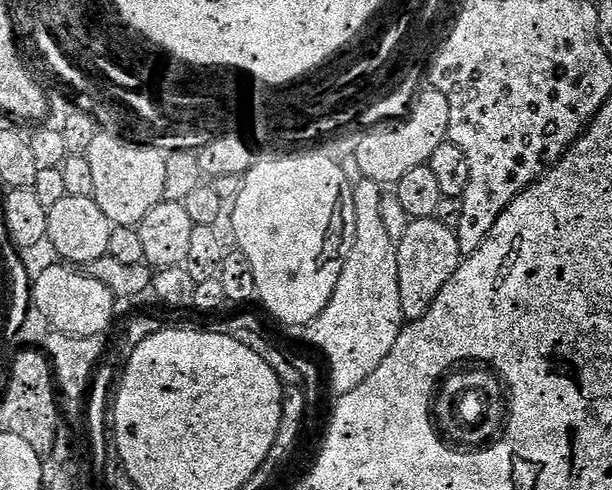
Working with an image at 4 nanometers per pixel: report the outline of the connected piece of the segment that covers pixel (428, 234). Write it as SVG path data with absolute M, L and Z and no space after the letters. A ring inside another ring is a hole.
M439 219L412 220L405 230L404 237L399 237L396 244L396 269L398 286L402 294L402 310L405 321L411 322L422 318L426 310L438 298L442 286L460 269L462 253L455 231L451 227L439 224Z

